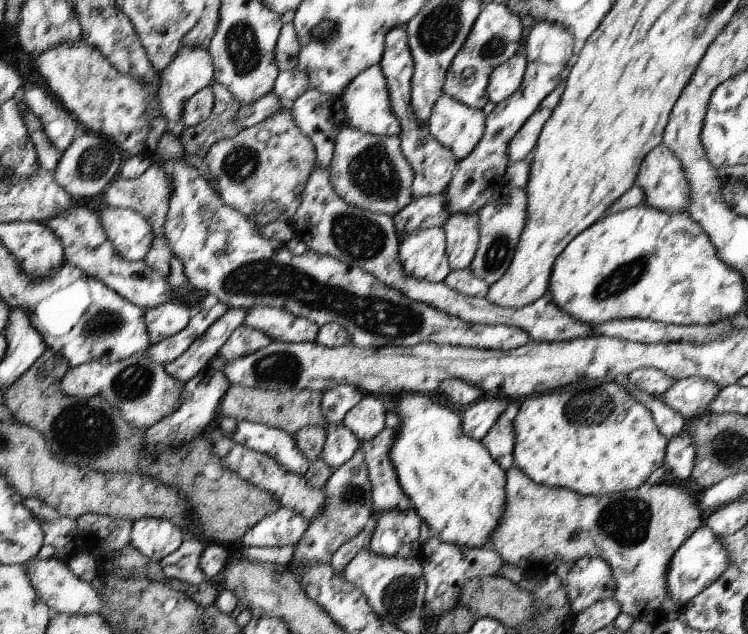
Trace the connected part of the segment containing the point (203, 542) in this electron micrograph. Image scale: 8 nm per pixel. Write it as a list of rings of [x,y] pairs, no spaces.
[[[185,536],[182,546],[159,561],[166,579],[176,579],[191,585],[202,584],[206,581],[200,558],[207,545],[208,540],[202,537]]]

